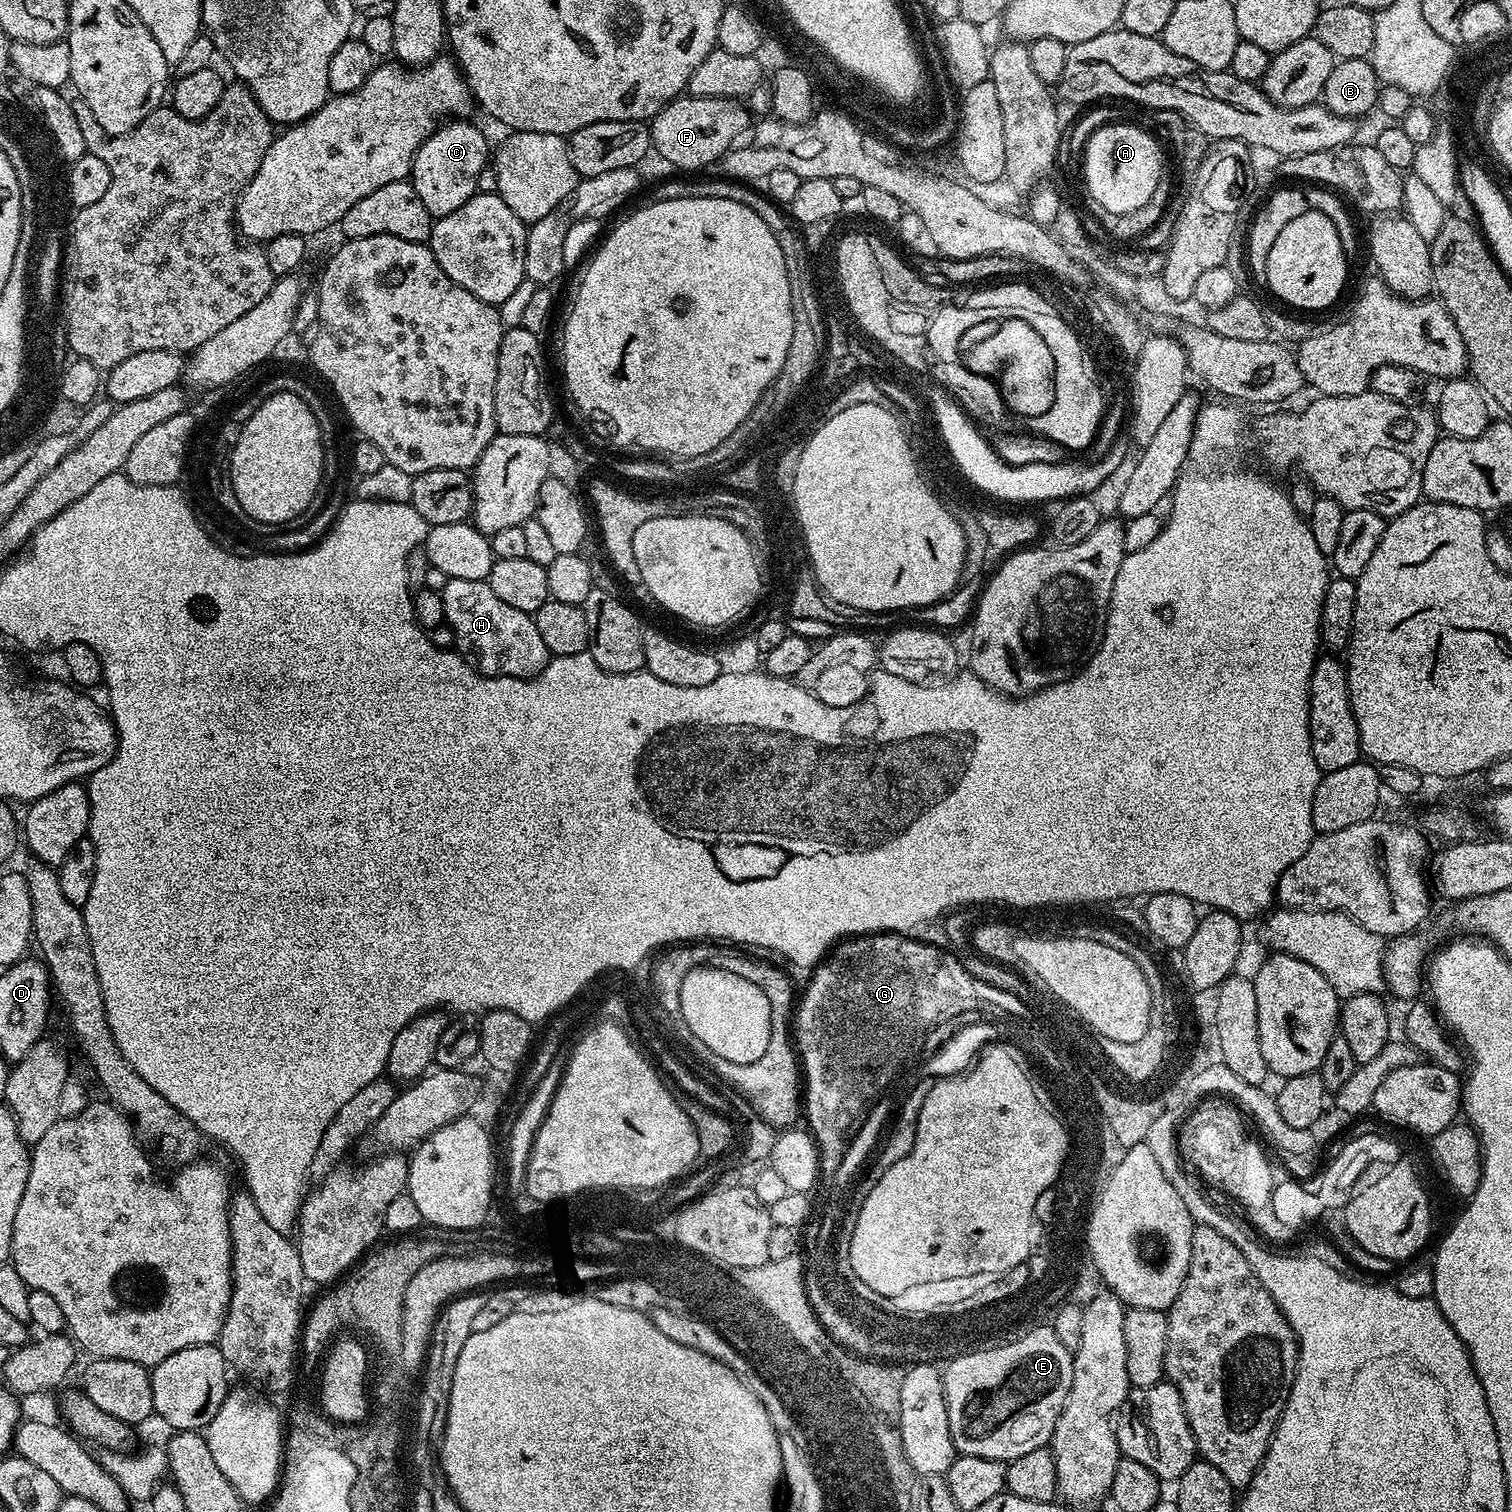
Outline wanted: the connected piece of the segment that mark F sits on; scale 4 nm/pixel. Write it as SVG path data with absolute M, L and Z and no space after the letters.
M684 94L671 100L659 114L652 117L652 148L666 163L685 168L688 171L685 173L692 174L695 168L708 168L715 160L716 163L723 161L728 149L749 131L748 120L750 113L741 101Z

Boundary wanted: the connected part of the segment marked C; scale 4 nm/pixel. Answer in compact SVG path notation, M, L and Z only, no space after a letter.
M452 118L441 123L436 131L422 142L422 146L412 159L412 175L410 182L414 190L418 190L418 198L422 198L426 210L430 210L433 218L446 214L454 214L458 206L465 204L471 196L477 193L478 174L489 167L490 148L488 140L464 118Z

